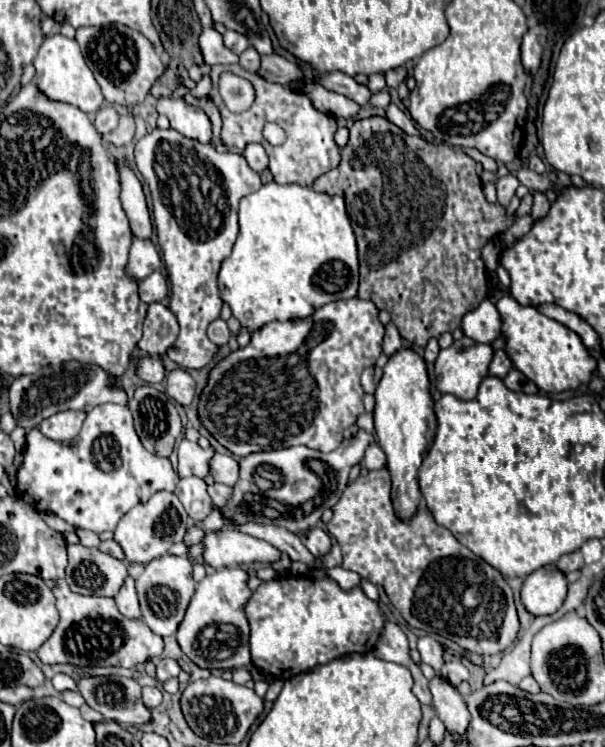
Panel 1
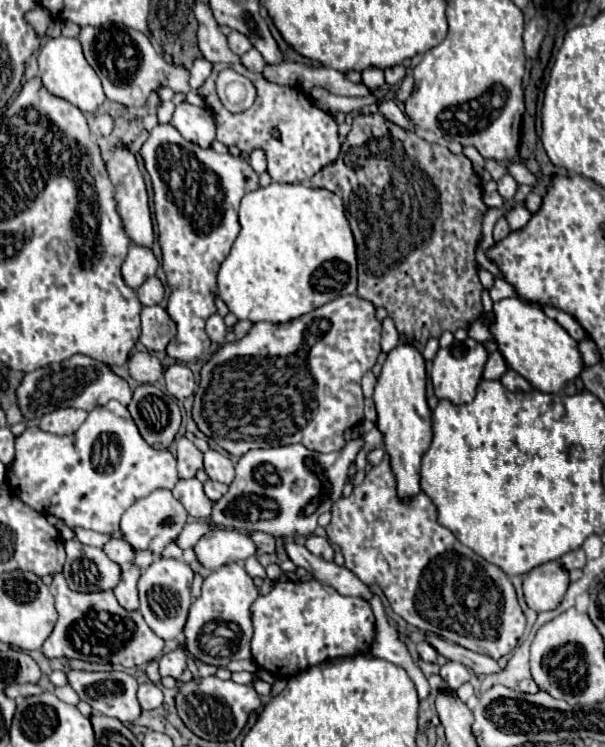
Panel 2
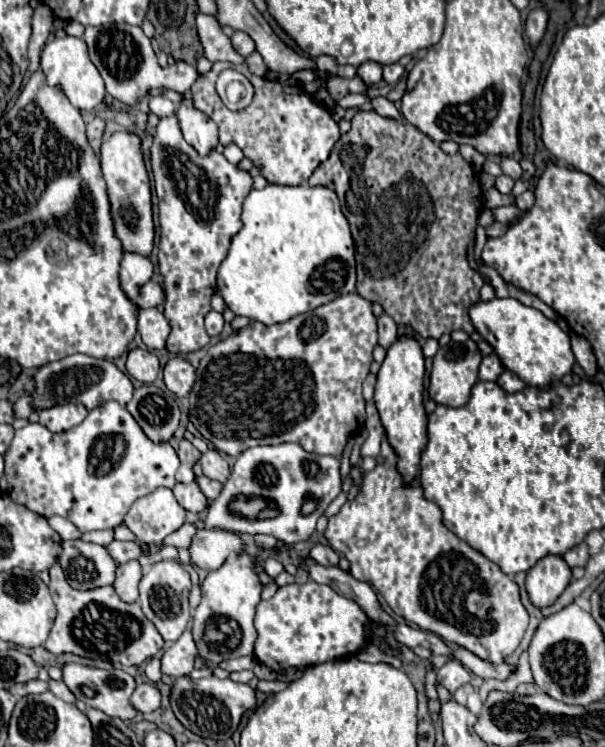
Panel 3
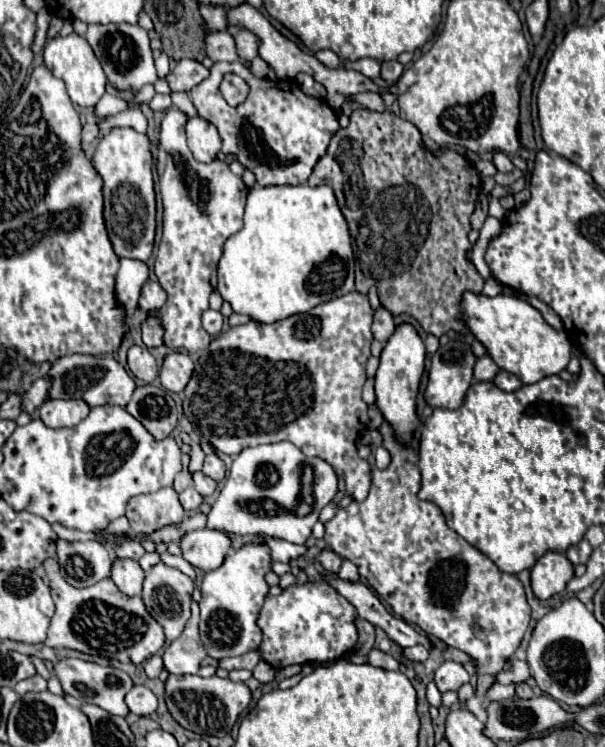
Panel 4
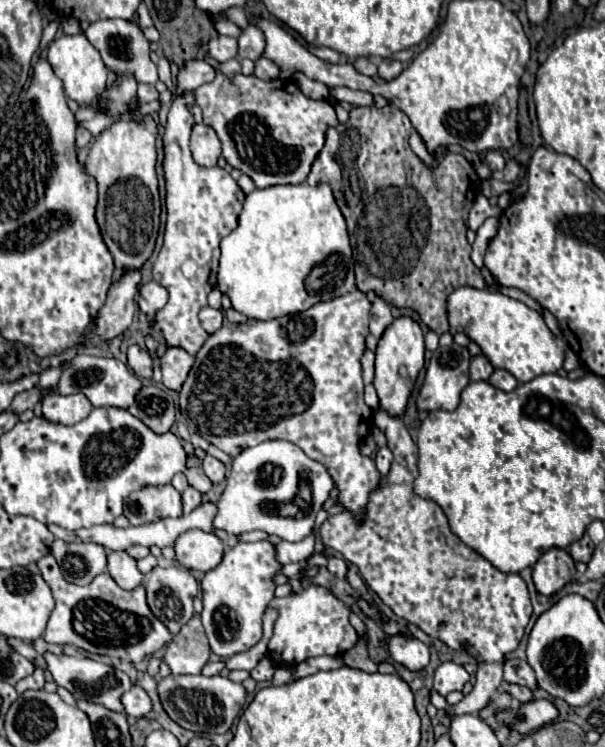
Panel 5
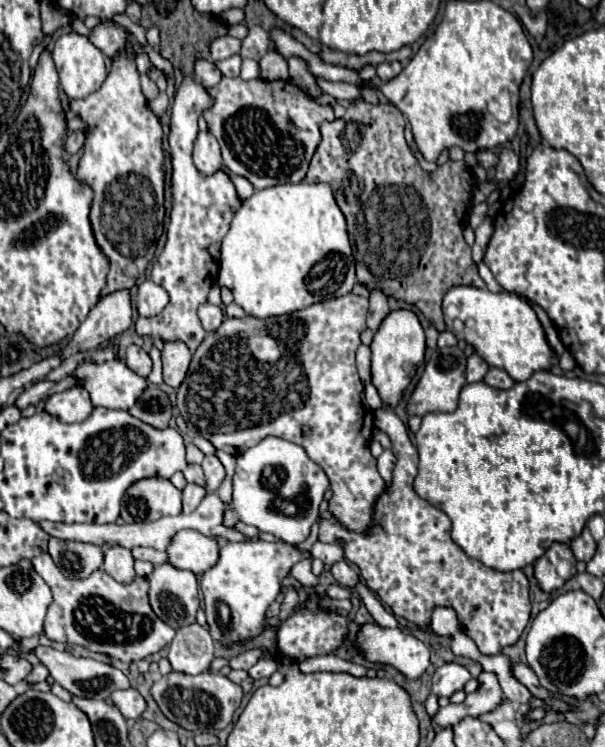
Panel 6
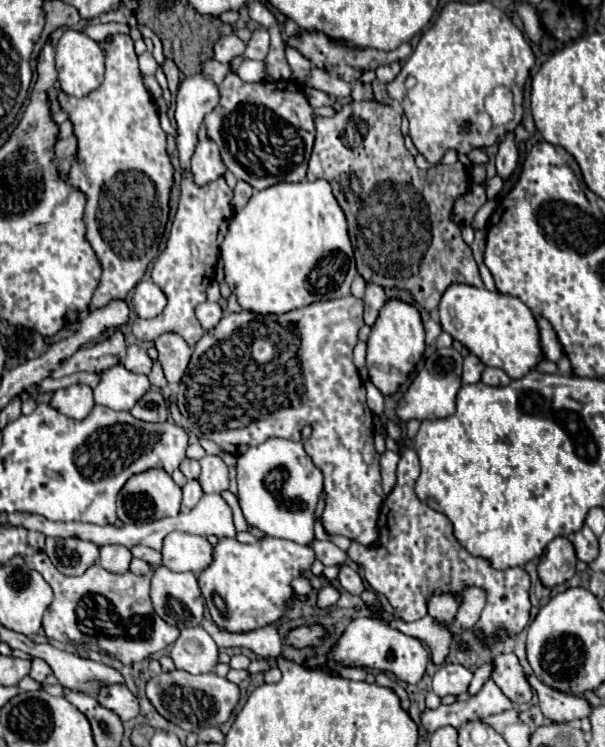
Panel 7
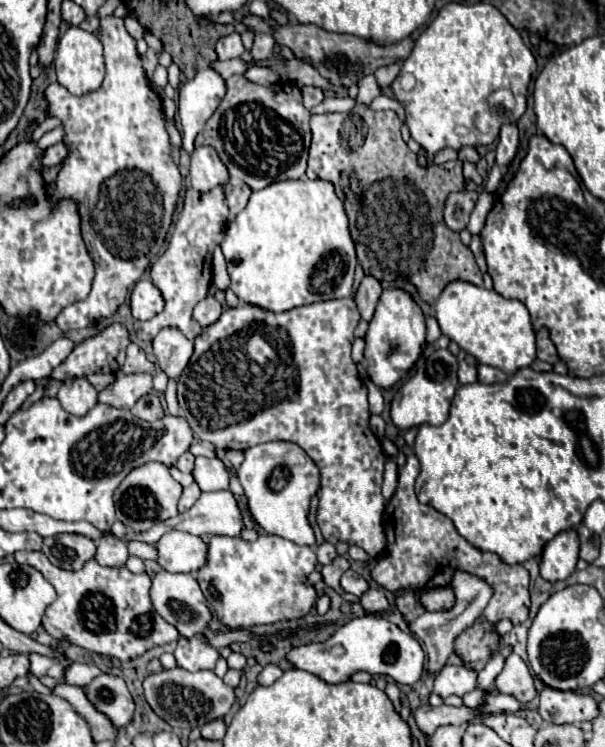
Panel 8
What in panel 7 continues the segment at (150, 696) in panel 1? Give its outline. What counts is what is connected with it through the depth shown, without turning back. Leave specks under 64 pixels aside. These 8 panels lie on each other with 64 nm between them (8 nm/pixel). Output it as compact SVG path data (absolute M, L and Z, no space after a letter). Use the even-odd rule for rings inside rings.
M110 684L108 688L100 688L96 700L98 704L104 704L104 708L116 712L122 722L134 718L140 708L136 696L124 684Z

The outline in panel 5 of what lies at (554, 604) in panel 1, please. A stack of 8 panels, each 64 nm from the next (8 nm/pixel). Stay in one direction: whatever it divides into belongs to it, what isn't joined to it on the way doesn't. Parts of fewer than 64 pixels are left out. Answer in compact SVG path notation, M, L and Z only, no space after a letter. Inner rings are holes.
M550 548L548 552L544 552L544 556L540 556L540 560L532 568L532 578L534 578L536 590L544 596L558 592L564 584L573 580L575 573L576 566L572 556L568 554L568 550L562 550L562 548ZM561 565L570 568L568 578L560 578L559 567Z

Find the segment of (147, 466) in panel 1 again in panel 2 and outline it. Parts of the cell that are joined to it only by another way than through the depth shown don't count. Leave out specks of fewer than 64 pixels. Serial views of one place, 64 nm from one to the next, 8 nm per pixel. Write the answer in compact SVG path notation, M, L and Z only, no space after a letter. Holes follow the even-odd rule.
M116 400L104 406L96 406L88 412L86 422L70 436L56 436L40 430L38 426L26 428L14 444L14 460L8 464L8 488L10 492L28 504L36 512L46 512L62 518L68 526L80 526L96 532L116 532L120 528L122 514L140 498L152 494L158 488L172 490L176 474L176 458L168 448L154 450L140 436L130 412Z

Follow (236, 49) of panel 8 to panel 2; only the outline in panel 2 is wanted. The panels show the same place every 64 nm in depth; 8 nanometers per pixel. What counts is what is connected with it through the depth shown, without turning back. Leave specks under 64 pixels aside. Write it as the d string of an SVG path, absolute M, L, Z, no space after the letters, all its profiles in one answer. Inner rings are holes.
M196 2L194 6L194 14L196 14L196 20L198 20L198 46L204 54L204 58L208 62L226 62L226 64L238 64L240 62L240 56L234 54L230 48L228 48L228 40L226 36L220 32L214 16L212 16L212 10L202 4L202 2Z

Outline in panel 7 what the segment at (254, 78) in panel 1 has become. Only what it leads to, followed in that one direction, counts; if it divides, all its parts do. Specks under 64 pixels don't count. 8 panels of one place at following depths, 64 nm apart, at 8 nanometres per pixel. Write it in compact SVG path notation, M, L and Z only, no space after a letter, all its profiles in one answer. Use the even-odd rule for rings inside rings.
M228 74L220 84L220 104L206 116L208 138L220 148L226 168L256 190L278 182L306 178L308 158L314 144L314 116L332 116L332 108L312 108L292 80L248 84L238 74Z

